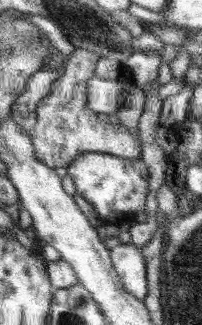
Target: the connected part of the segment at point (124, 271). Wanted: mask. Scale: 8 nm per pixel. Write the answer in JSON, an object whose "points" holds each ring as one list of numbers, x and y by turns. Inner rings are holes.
{"points":[[133,243,117,245,109,250,114,270,119,274,124,289,134,298,144,301,147,296,147,270,146,261,144,260,141,250]]}

